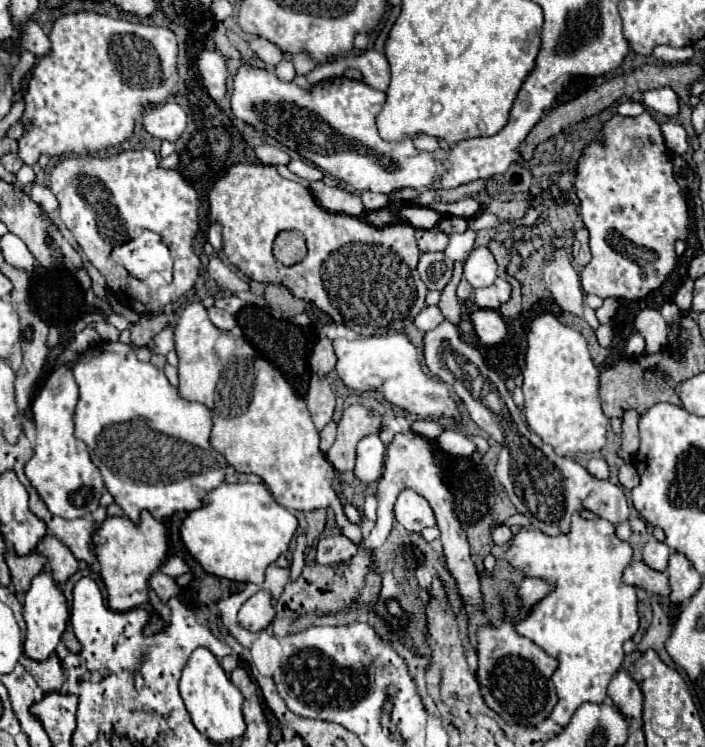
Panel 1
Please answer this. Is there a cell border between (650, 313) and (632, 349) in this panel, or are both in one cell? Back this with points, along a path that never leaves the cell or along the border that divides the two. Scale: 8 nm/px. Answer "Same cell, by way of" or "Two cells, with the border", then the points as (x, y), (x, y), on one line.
Two cells, with the border (632, 332), (640, 334), (640, 336), (642, 336), (642, 338), (644, 339), (644, 354)

